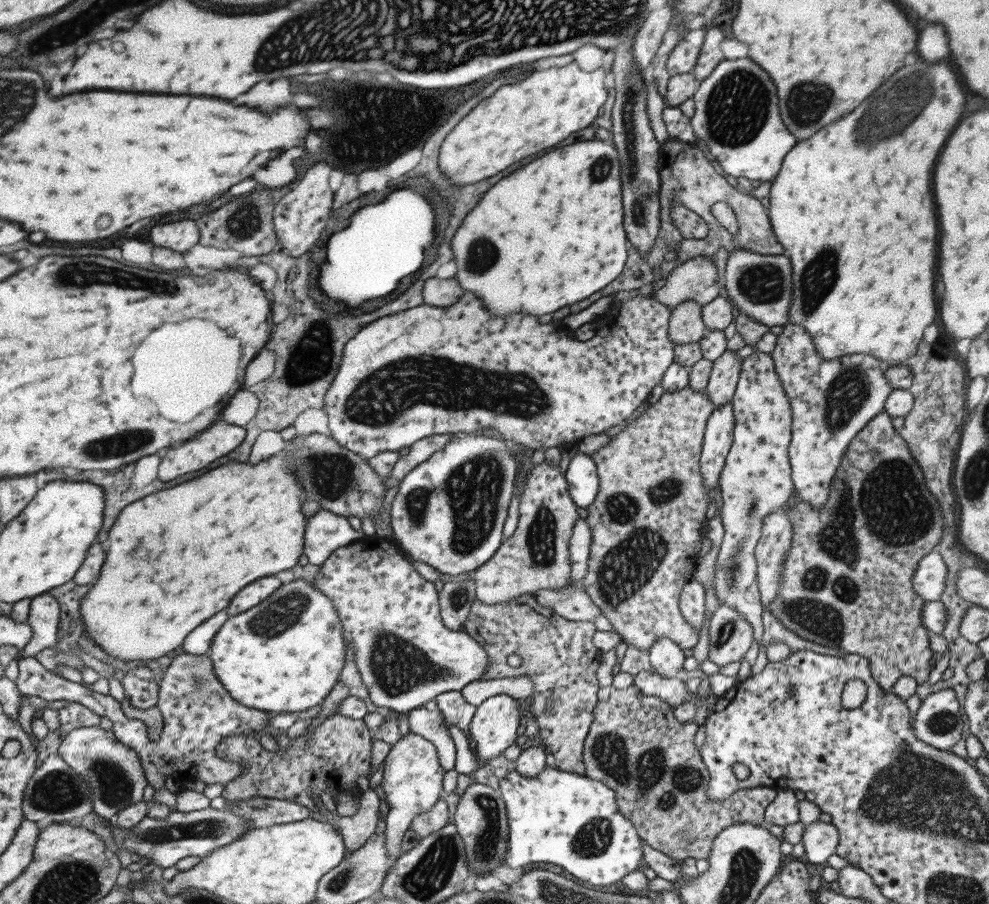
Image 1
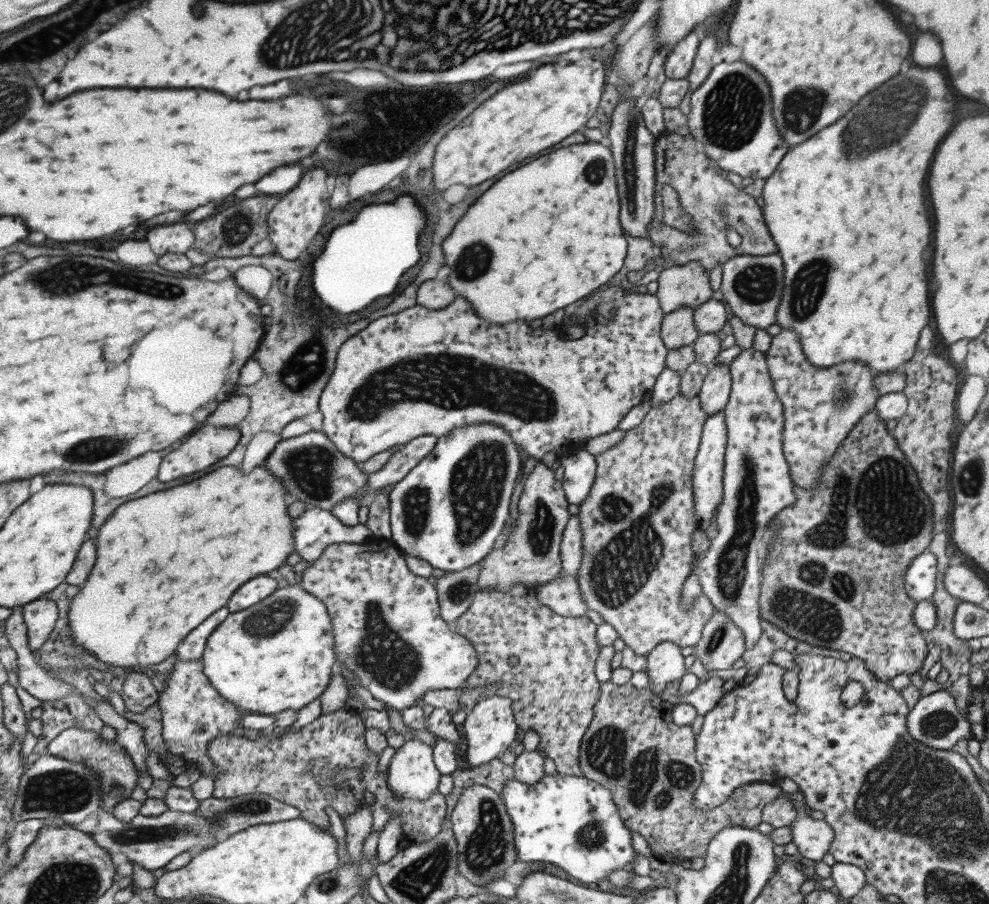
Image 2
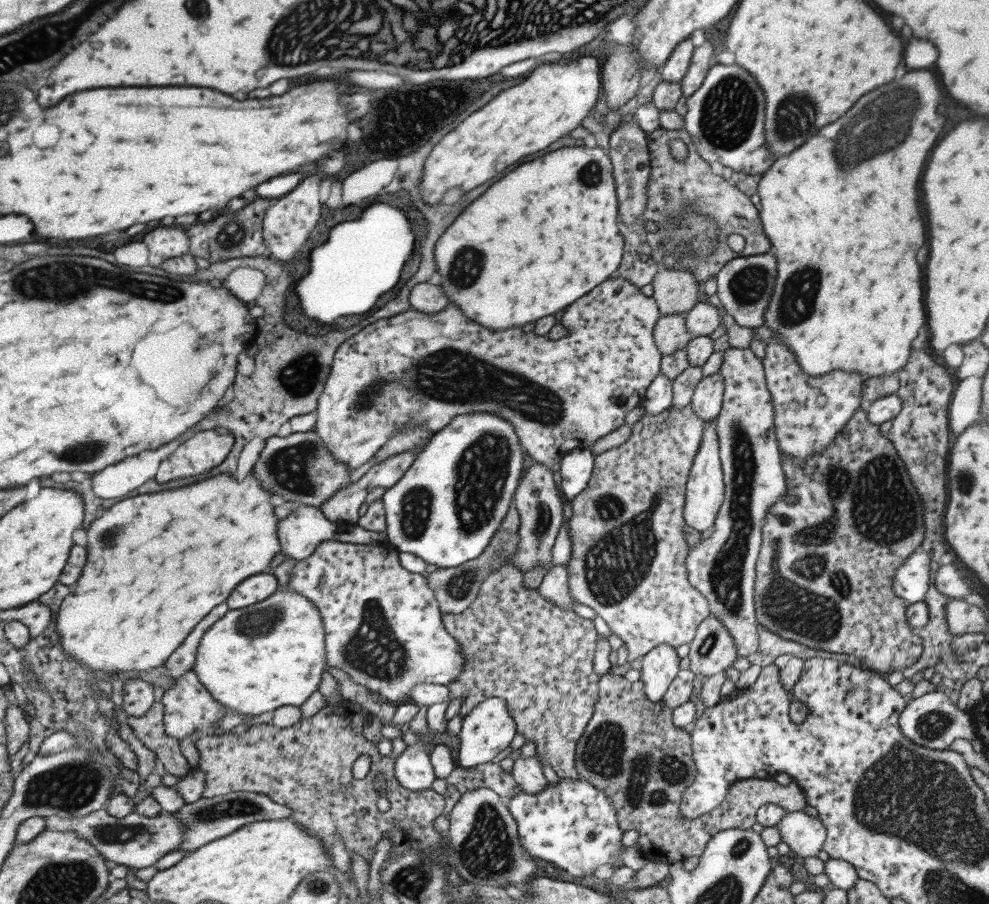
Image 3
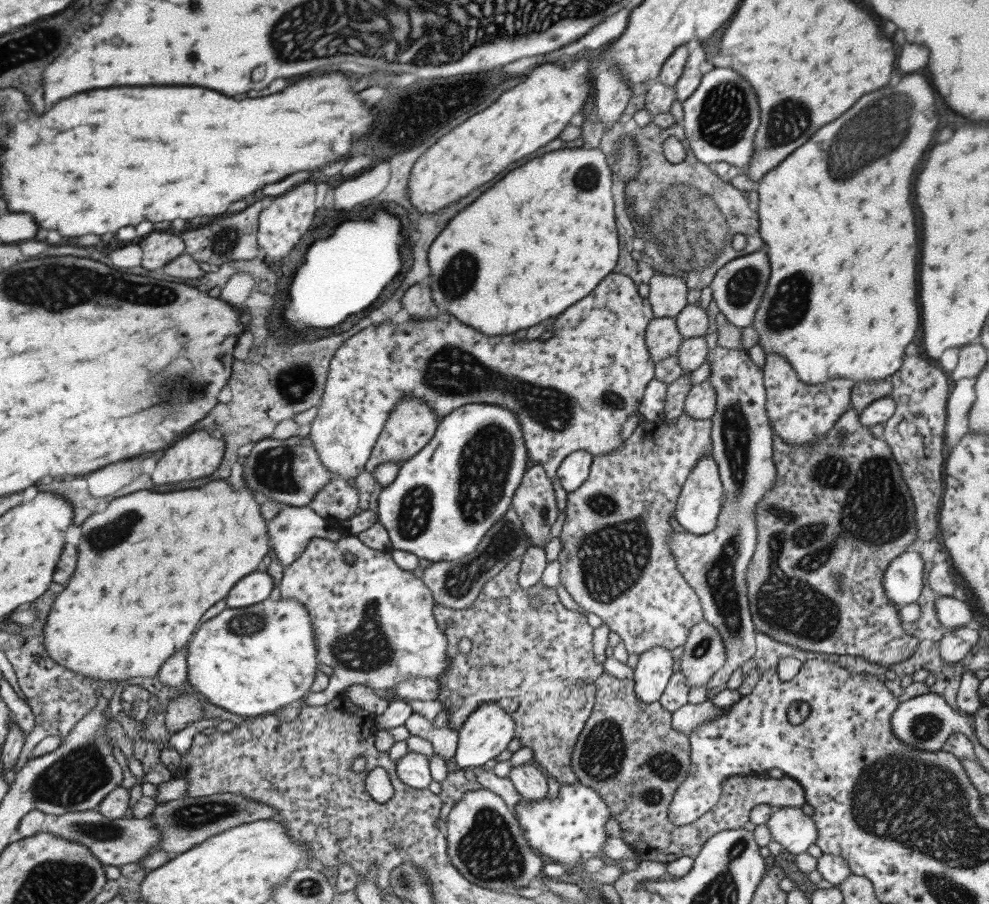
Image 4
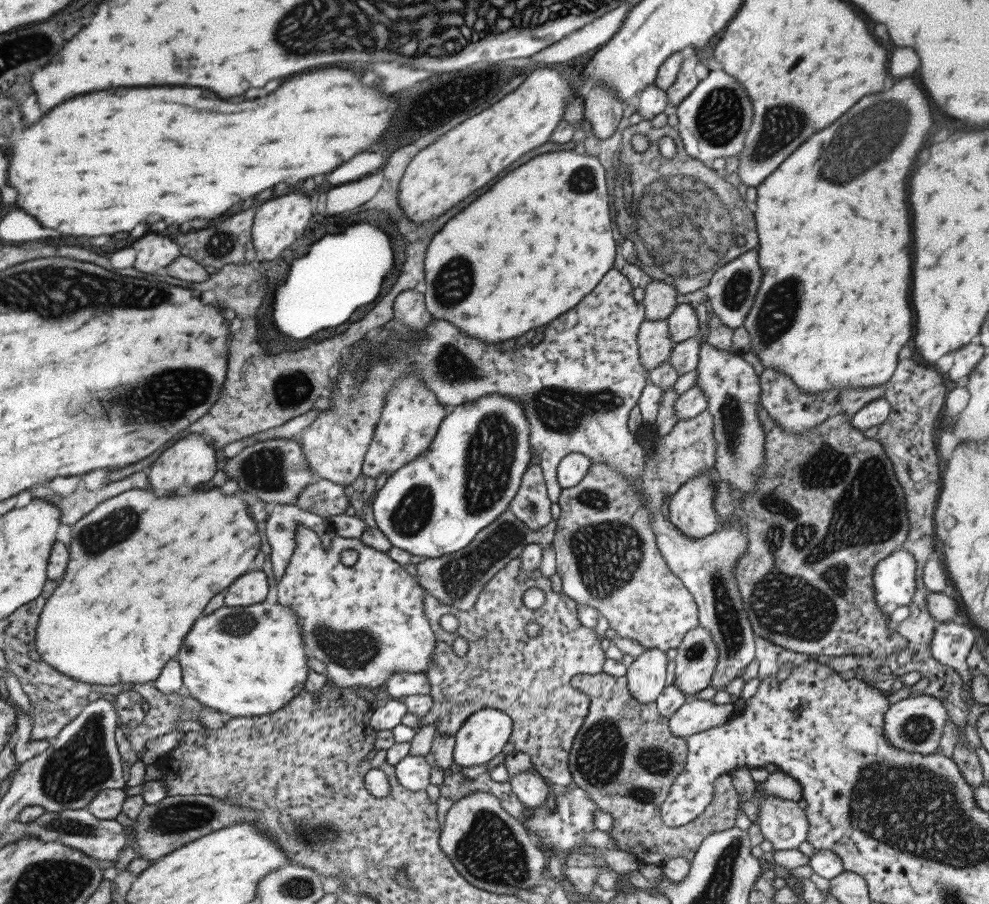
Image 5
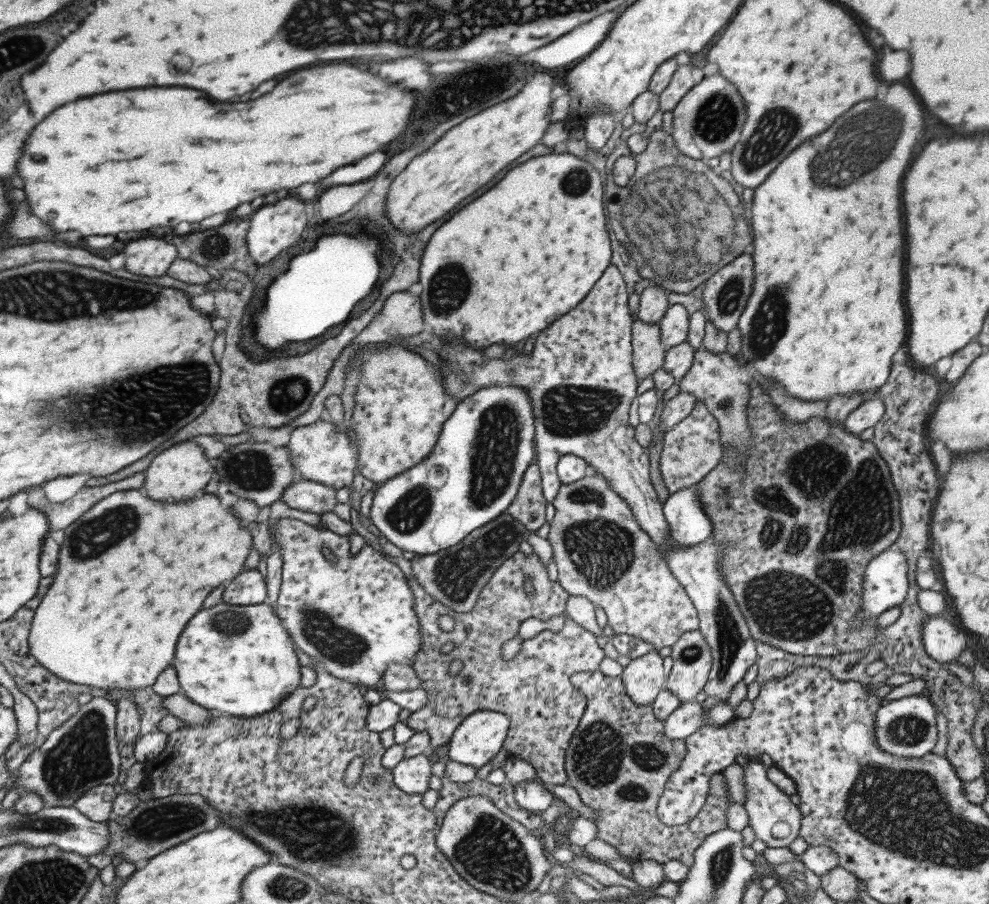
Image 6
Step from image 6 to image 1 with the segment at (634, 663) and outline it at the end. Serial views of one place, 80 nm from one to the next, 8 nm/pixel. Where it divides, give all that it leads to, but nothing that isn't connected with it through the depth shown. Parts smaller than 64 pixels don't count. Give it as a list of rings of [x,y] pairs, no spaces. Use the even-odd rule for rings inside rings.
[[[657,638],[648,650],[650,668],[661,678],[677,678],[685,682],[694,675],[683,669],[683,659],[682,649],[667,638]]]

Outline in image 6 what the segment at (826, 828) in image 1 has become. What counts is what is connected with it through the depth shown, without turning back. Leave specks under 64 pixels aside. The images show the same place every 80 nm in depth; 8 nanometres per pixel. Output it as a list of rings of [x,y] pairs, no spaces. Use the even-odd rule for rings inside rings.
[[[749,761],[743,767],[743,783],[745,783],[745,804],[742,807],[749,819],[755,839],[761,840],[769,848],[785,848],[793,839],[800,837],[801,814],[797,805],[790,802],[781,790],[777,790],[767,780],[766,769],[761,763]]]

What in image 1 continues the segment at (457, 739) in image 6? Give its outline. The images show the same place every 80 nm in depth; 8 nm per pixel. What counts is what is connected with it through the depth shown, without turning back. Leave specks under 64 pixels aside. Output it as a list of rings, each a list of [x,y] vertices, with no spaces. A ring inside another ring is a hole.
[[[506,694],[482,700],[471,717],[468,734],[475,741],[479,764],[493,759],[514,743],[519,726],[517,701]]]

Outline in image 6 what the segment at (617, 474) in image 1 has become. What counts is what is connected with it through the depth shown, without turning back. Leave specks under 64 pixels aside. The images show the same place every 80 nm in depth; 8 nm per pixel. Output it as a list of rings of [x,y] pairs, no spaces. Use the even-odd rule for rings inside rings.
[[[697,399],[691,414],[663,432],[658,468],[668,494],[698,483],[719,461],[721,442],[718,422]],[[588,470],[585,476],[581,477],[572,483],[560,483],[557,485],[556,495],[550,500],[554,508],[553,519],[549,522],[549,531],[547,534],[547,541],[551,546],[552,557],[555,560],[557,568],[556,580],[559,586],[568,594],[575,596],[584,596],[592,602],[595,607],[601,608],[606,614],[606,624],[609,625],[614,634],[628,634],[629,636],[636,636],[648,642],[654,649],[659,650],[663,646],[671,646],[684,632],[698,630],[698,618],[695,607],[691,604],[691,600],[685,594],[684,588],[679,584],[679,581],[671,574],[668,569],[666,560],[657,551],[649,535],[643,532],[637,521],[633,518],[632,512],[629,510],[628,504],[608,485],[608,480],[604,480],[601,474]]]

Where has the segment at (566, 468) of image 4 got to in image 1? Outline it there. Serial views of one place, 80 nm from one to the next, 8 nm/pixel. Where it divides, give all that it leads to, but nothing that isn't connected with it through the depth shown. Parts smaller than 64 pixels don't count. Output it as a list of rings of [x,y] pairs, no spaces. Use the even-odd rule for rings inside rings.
[[[576,452],[571,456],[564,473],[570,500],[585,508],[597,494],[598,476],[594,460],[589,454]]]

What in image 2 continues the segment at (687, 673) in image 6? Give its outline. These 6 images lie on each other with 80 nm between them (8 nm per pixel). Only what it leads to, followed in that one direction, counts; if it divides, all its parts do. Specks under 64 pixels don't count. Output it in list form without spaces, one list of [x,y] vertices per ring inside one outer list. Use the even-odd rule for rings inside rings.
[[[712,611],[702,626],[692,654],[705,670],[725,670],[745,652],[741,631],[724,612]]]

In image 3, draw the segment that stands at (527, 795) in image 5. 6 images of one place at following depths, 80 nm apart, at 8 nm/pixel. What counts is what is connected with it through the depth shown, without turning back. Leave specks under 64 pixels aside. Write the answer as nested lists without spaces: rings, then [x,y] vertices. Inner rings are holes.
[[[535,755],[515,760],[510,774],[518,790],[529,795],[539,793],[546,784],[542,764],[539,763],[539,759]]]

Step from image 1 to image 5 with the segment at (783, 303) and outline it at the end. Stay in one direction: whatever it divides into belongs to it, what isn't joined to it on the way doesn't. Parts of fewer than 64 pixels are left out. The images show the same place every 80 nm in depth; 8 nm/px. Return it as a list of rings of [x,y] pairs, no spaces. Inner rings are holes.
[[[753,249],[741,253],[713,273],[707,286],[704,287],[704,294],[706,300],[709,301],[713,315],[721,321],[723,326],[731,330],[742,326],[744,316],[755,302],[755,296],[761,284],[761,269],[759,269],[757,257]]]

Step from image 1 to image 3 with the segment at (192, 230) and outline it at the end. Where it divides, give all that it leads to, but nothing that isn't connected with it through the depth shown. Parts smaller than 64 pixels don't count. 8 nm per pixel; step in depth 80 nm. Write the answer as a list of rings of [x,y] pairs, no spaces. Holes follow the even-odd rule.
[[[175,222],[175,228],[155,228],[143,236],[143,244],[149,250],[147,262],[150,267],[159,267],[166,258],[181,256],[188,252],[189,241],[185,227]]]

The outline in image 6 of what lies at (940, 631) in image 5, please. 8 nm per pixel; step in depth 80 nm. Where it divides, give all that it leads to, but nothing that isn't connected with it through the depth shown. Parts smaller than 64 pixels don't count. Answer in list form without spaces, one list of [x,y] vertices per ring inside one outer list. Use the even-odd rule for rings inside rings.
[[[941,616],[922,618],[920,641],[925,654],[938,663],[956,663],[955,658],[969,644],[969,636]]]

